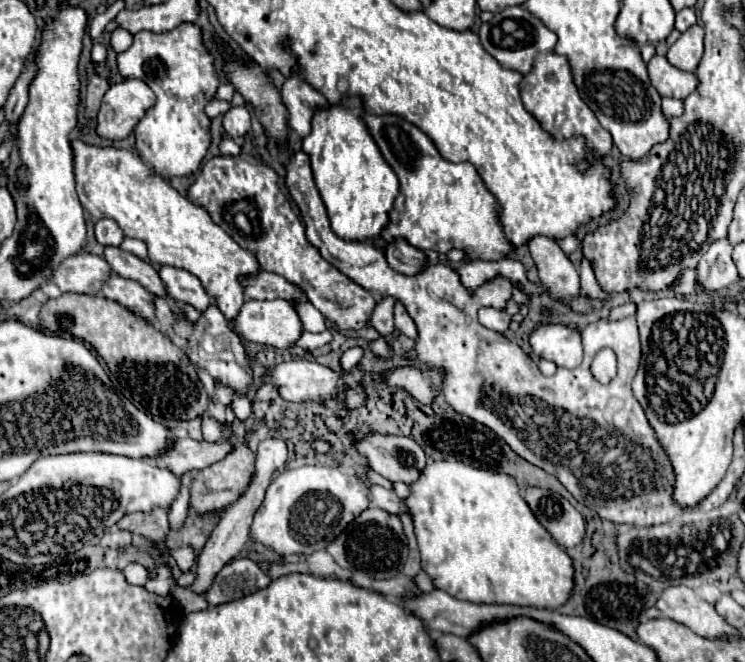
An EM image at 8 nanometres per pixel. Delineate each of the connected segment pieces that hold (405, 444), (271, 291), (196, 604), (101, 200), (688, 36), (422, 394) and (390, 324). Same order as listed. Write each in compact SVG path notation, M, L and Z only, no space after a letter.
M370 434L356 442L356 450L368 458L374 472L390 482L414 484L420 478L420 470L426 468L424 450L406 436Z
M258 272L256 276L250 276L246 280L242 280L244 292L248 298L254 300L288 300L288 302L296 302L296 304L304 304L308 302L306 292L298 290L298 286L286 282L286 278L274 274L274 272Z
M172 586L170 594L172 594L176 600L180 600L180 604L182 604L182 608L184 608L184 612L200 611L204 610L204 608L208 606L208 604L206 604L206 600L204 600L204 598L200 598L198 594L194 594L190 588Z
M72 140L72 150L78 198L92 218L112 218L120 224L126 236L146 242L154 264L168 264L194 274L202 282L206 294L214 298L226 320L232 322L244 306L244 294L242 286L238 286L238 278L246 278L246 274L262 270L254 252L240 248L202 206L178 194L178 190L146 166L140 156L120 148L88 146L80 140Z
M690 26L668 50L668 60L686 72L694 72L704 54L704 28Z
M412 366L396 368L386 374L386 382L390 386L410 392L422 404L430 404L442 392L440 390L442 374L438 370L430 370L430 368L422 368L422 370L412 368Z
M384 296L374 312L372 312L372 326L382 334L388 336L394 332L394 298L392 296Z

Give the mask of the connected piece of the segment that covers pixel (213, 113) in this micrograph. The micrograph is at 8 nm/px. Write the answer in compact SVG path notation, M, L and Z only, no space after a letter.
M212 100L208 106L206 106L206 114L210 116L210 118L216 118L216 116L220 116L220 114L226 114L228 110L230 110L230 102L226 102L226 100Z

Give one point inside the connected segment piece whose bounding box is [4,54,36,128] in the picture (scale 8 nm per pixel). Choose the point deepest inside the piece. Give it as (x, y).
(18, 97)

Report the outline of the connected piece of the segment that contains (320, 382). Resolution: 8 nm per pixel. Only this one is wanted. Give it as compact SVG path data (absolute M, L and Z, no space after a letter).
M292 360L292 362L282 362L280 366L274 366L268 370L268 380L278 388L280 396L288 402L342 402L348 410L356 410L366 404L368 394L362 386L362 370L354 366L352 370L340 370L334 372L314 360Z

